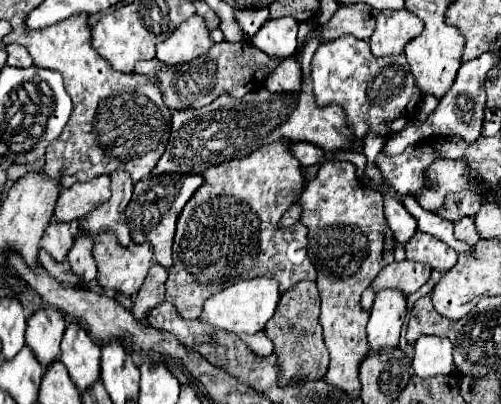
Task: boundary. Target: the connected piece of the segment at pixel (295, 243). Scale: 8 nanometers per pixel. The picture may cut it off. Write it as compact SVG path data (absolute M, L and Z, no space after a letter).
M278 139L268 143L254 153L232 159L220 165L210 167L204 173L204 185L194 193L194 197L182 209L178 217L176 237L174 237L174 265L168 269L170 277L166 281L166 301L170 301L184 319L198 319L202 313L204 301L224 291L234 281L254 279L254 277L272 277L280 281L280 291L288 291L298 281L316 279L316 269L308 259L308 229L300 222L280 227L278 221L286 213L286 209L298 201L298 195L304 187L304 173L300 161L290 153L290 141Z

